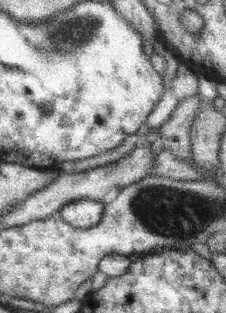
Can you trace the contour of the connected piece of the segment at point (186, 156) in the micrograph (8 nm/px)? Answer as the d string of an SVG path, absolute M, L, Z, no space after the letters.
M201 94L186 98L173 118L161 128L161 139L165 141L163 148L175 151L181 160L194 163L191 127L203 111L203 101Z

